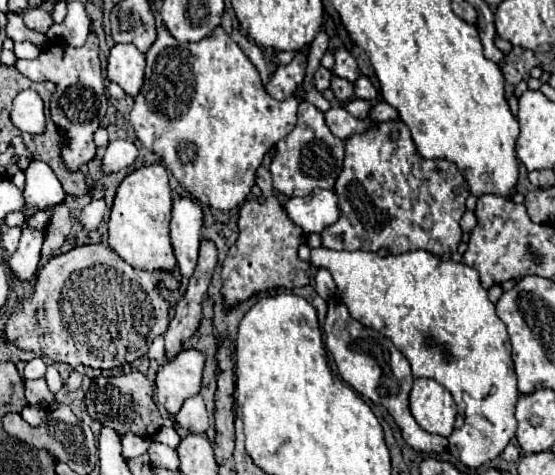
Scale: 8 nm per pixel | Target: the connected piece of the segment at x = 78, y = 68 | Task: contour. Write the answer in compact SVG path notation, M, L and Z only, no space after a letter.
M90 32L82 48L50 44L40 52L36 60L16 60L16 68L30 80L52 80L56 84L56 92L52 94L52 102L50 102L50 112L52 112L52 120L68 138L68 144L62 148L62 158L66 162L66 168L74 172L82 164L90 162L96 156L96 146L92 136L100 126L108 108L102 68L98 60L96 34Z

